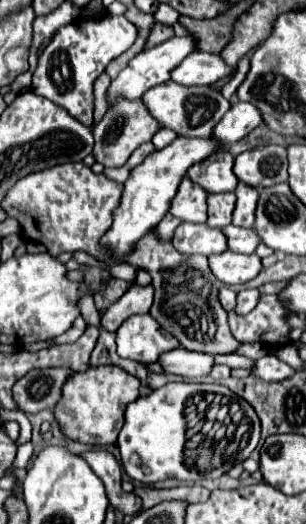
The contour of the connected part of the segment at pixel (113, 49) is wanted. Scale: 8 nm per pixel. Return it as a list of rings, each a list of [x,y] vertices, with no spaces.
[[[103,16],[99,20],[79,20],[71,22],[63,28],[59,28],[51,40],[51,44],[45,48],[45,52],[39,58],[37,70],[33,72],[33,84],[31,90],[59,106],[63,106],[75,120],[79,120],[85,126],[93,124],[93,82],[105,72],[107,64],[121,56],[125,50],[131,48],[131,44],[137,38],[137,28],[125,18],[125,16]]]

